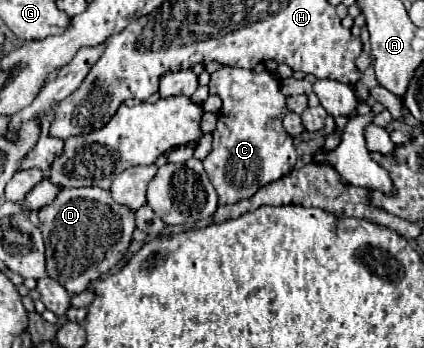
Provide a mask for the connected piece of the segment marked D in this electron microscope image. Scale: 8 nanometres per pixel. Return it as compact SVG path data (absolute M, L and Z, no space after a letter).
M61 188L55 200L39 210L39 220L41 220L41 232L47 248L47 276L57 280L65 290L73 296L83 292L91 282L99 280L101 276L109 274L109 270L125 256L129 244L131 244L131 234L135 230L135 210L129 206L117 204L111 198L109 190L103 188Z

